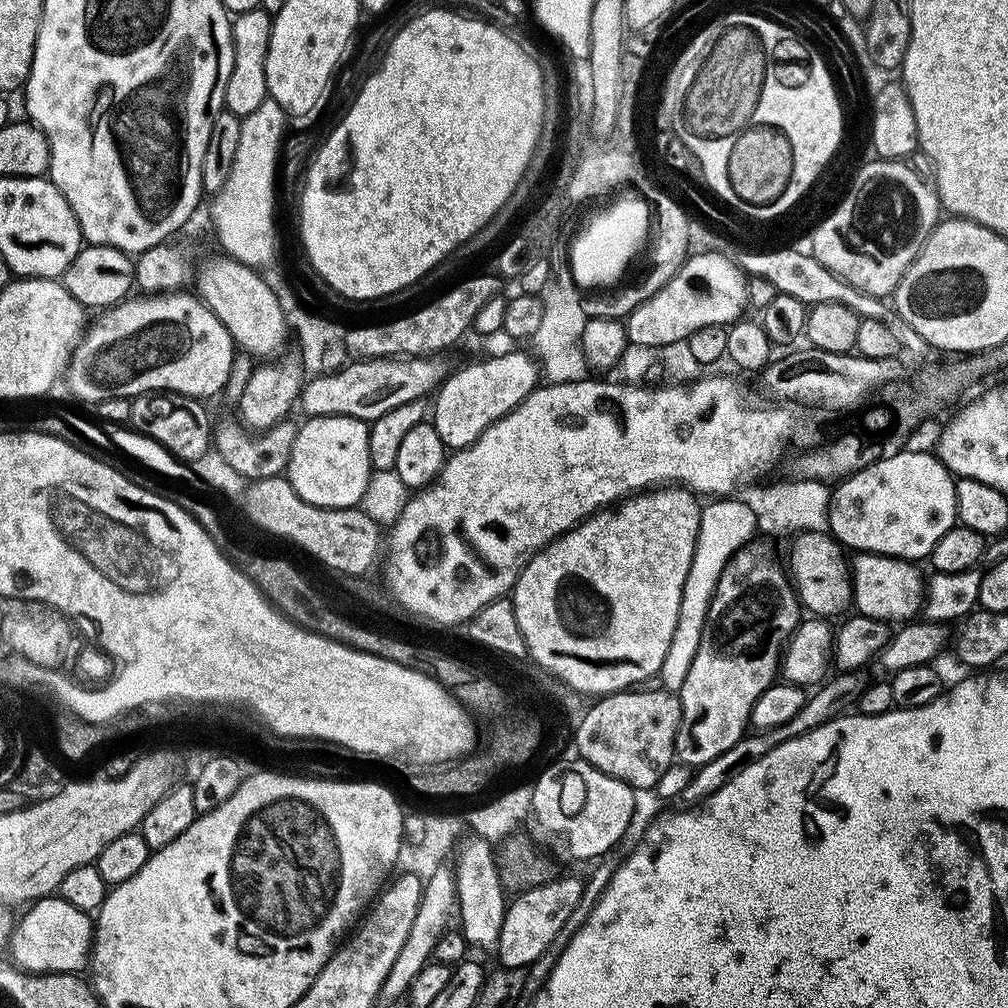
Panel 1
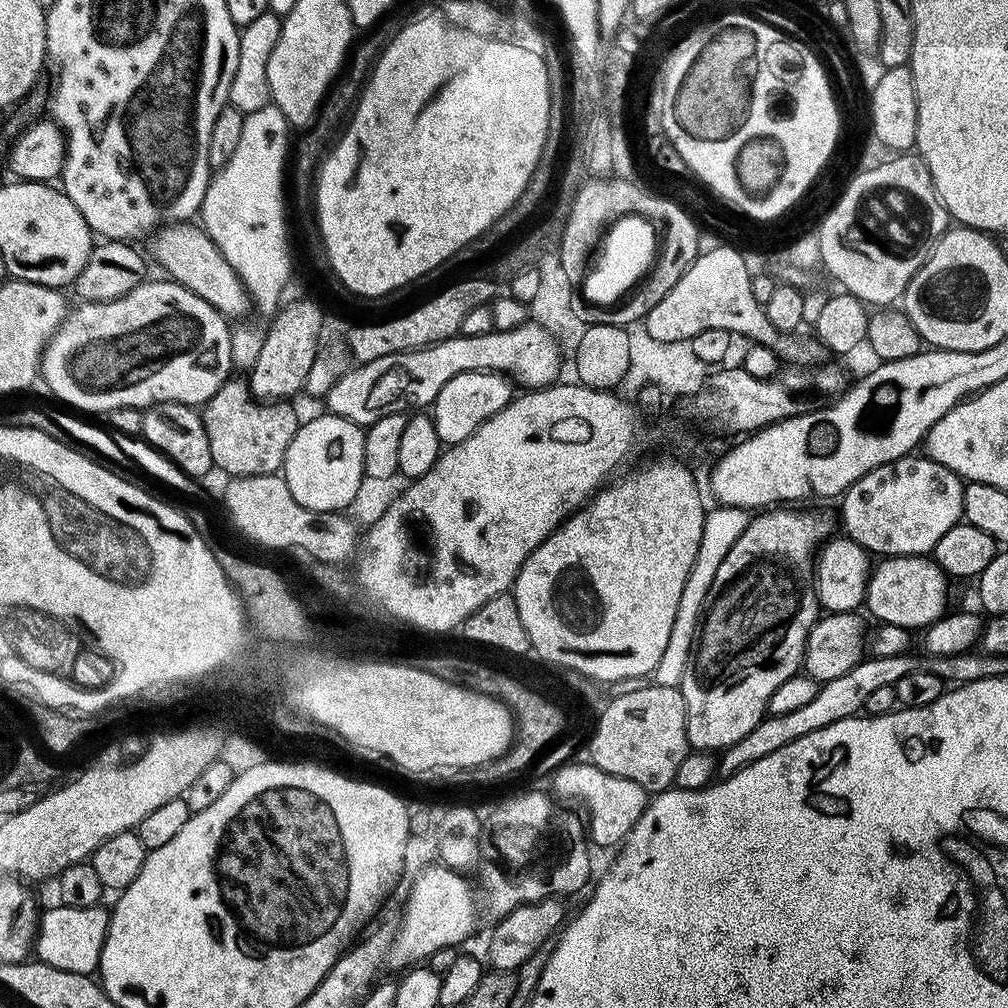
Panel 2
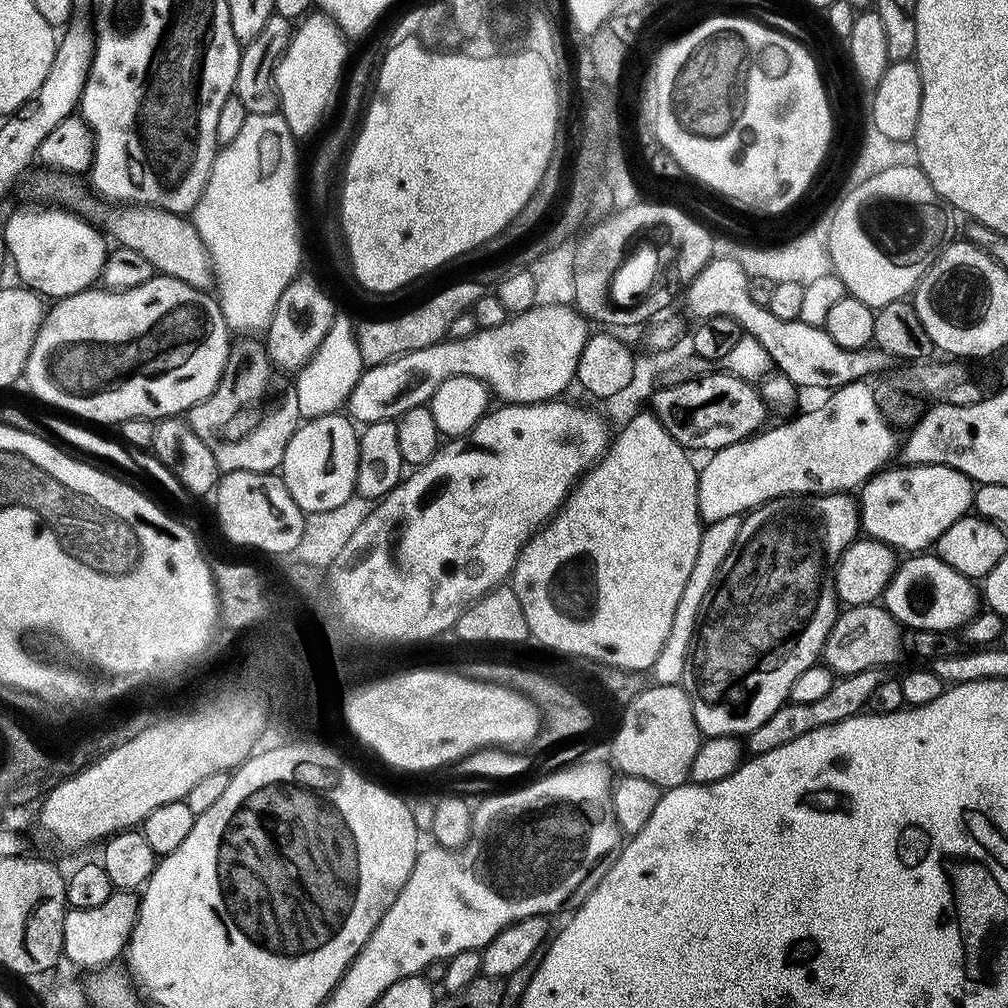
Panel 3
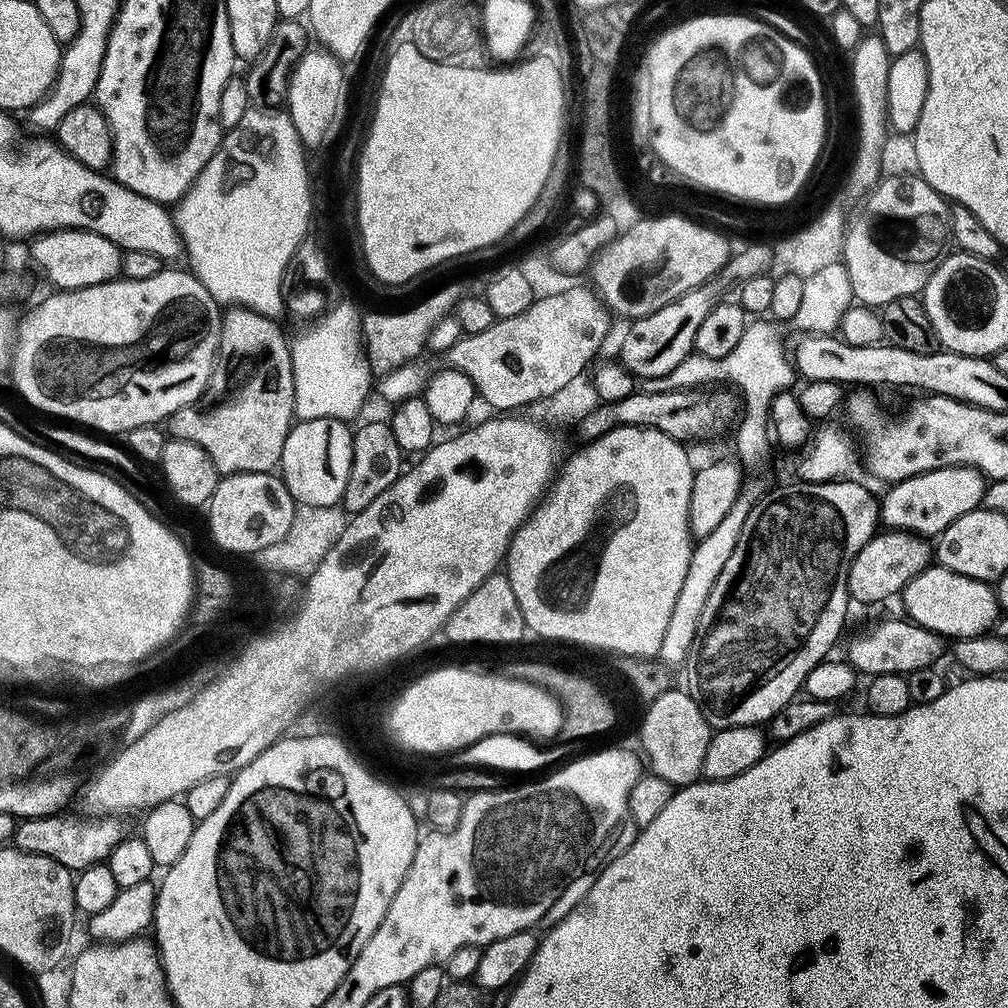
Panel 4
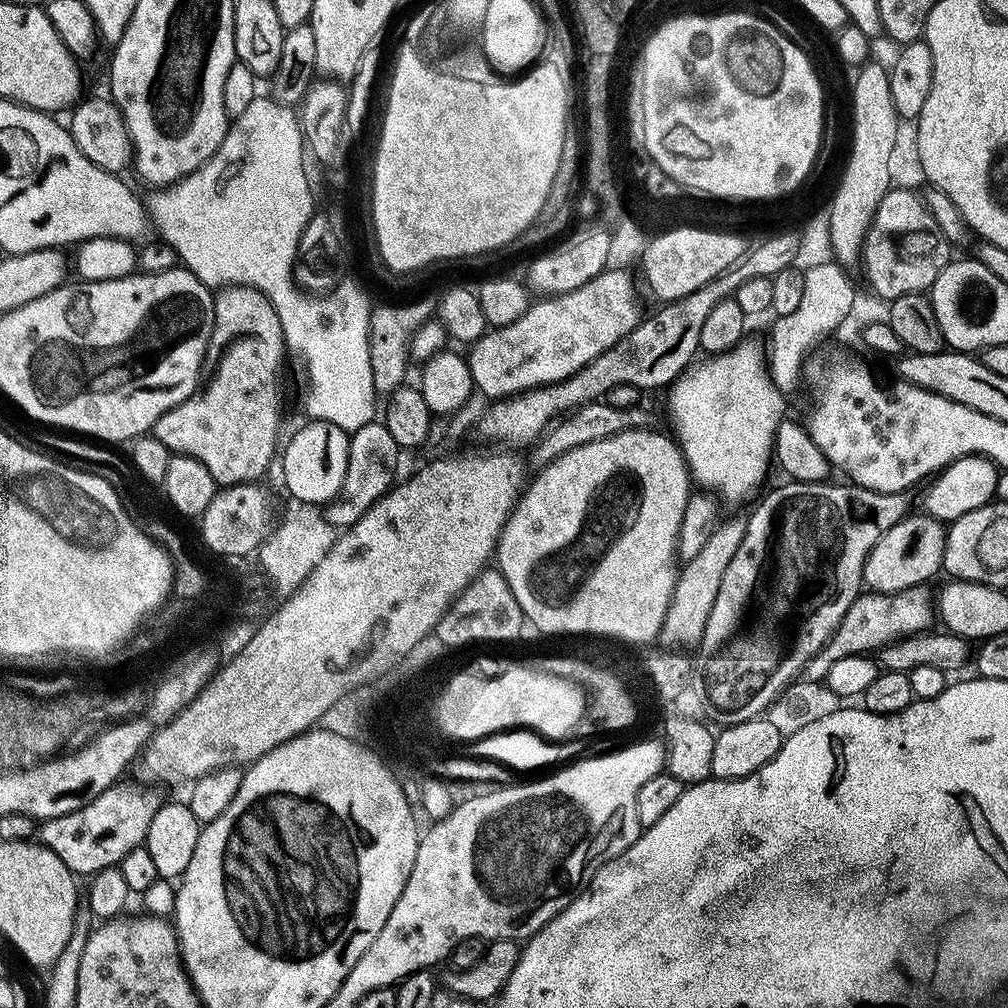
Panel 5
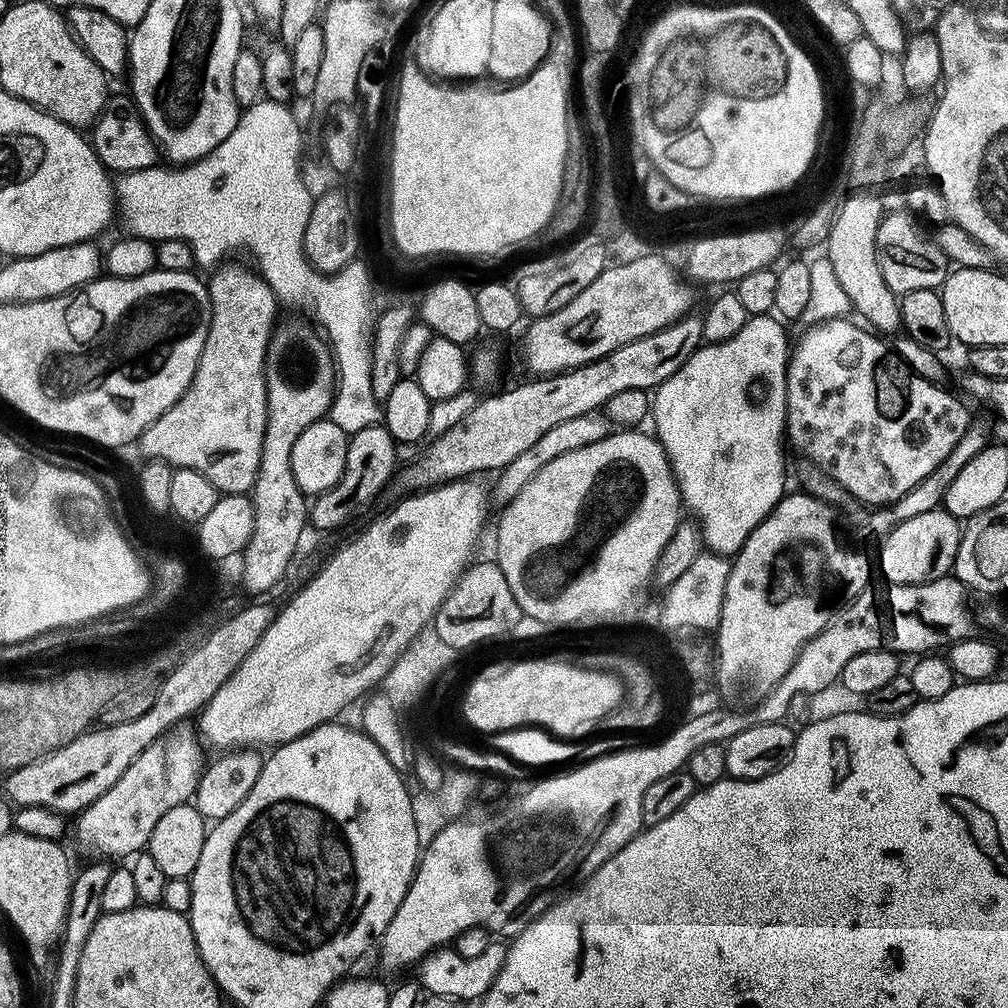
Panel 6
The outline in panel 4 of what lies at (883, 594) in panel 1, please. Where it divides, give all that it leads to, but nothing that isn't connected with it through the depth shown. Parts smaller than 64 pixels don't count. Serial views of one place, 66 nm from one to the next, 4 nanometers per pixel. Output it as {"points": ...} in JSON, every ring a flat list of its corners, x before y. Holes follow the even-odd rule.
{"points":[[937,564,929,565,910,580,900,593,905,615,948,640,987,635,999,619,1002,609,995,589,987,582,956,574]]}

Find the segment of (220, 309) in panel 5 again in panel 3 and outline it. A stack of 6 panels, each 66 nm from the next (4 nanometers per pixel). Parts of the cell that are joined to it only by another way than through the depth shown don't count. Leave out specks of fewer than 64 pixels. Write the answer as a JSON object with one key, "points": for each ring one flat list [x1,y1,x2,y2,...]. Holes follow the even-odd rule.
{"points":[[240,338,228,349,228,361,224,367,222,378,210,394,202,402,198,402,193,408,188,409,186,419,188,424,210,446,210,454,214,454,214,462,218,462,221,473,234,470,250,470,251,472,276,472,284,463,286,446,290,438,294,438,296,429,302,423,299,414,298,394,291,383,283,380,283,375,274,373,274,366,268,358,265,345,256,338]]}

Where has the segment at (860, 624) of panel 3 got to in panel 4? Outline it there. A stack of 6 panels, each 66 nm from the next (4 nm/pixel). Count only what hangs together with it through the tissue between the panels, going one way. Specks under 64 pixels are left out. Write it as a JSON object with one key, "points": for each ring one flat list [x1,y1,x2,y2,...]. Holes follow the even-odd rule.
{"points":[[908,618,901,619,880,620,869,632,864,632,849,642,846,660,857,673,865,672,868,678,878,675,907,677,908,673,914,670,939,665,939,660,946,656,945,638]]}

